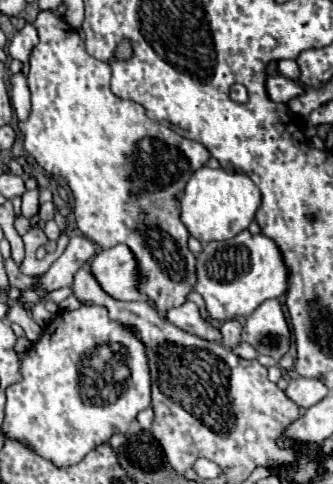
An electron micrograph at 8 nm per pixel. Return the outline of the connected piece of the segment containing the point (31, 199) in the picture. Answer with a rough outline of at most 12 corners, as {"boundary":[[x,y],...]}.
{"boundary":[[39,189],[24,192],[22,216],[32,218],[39,211]]}

